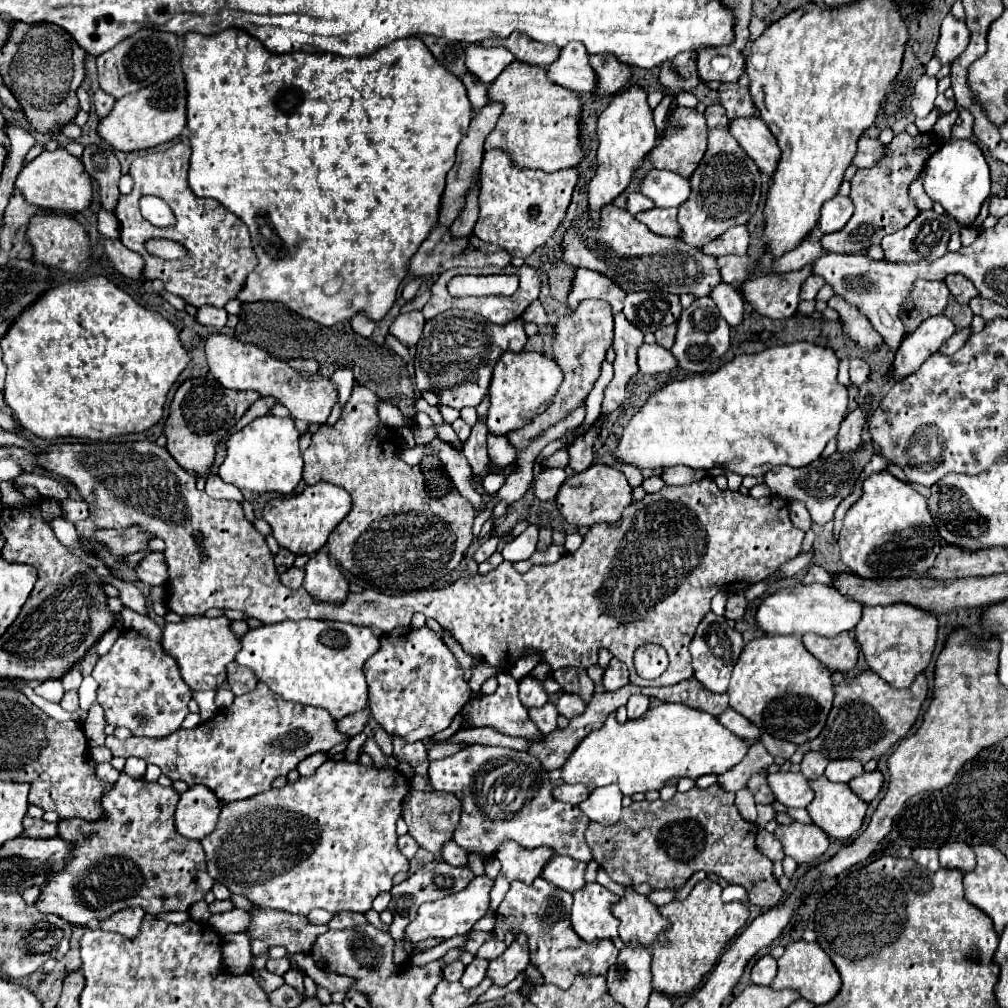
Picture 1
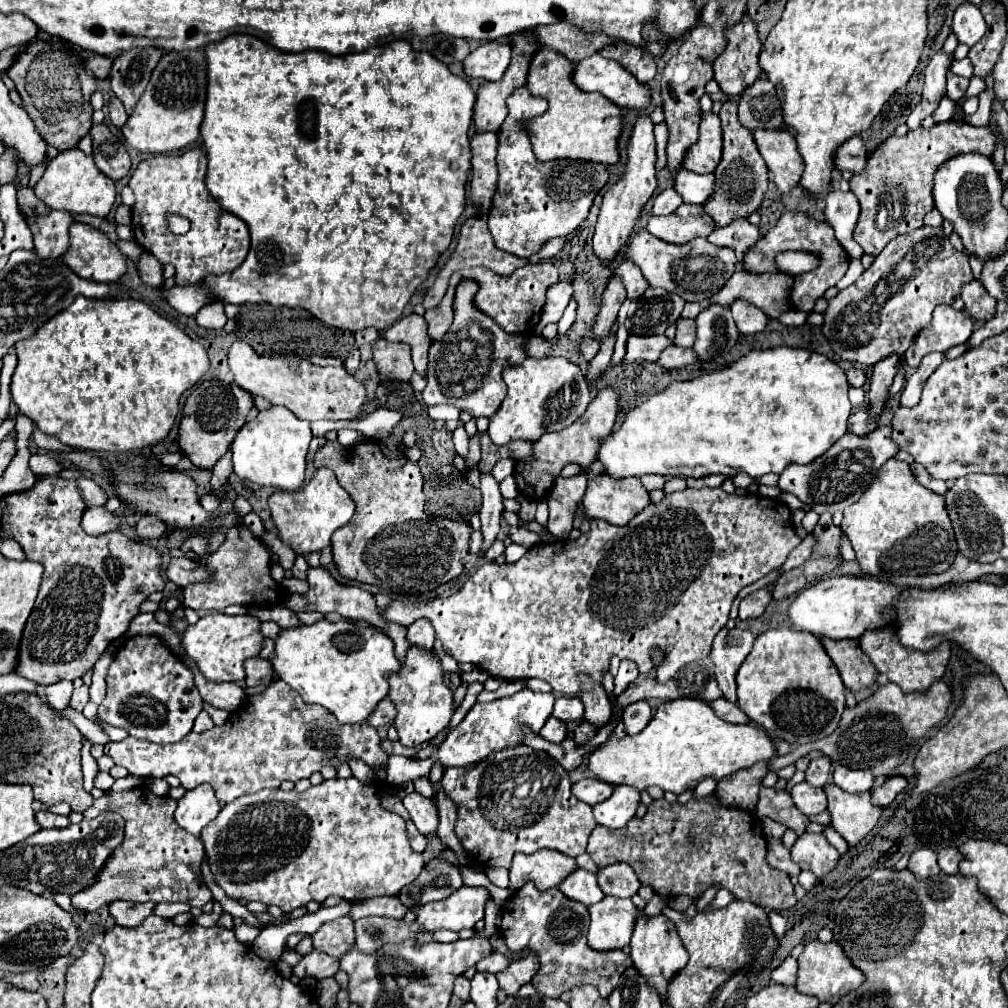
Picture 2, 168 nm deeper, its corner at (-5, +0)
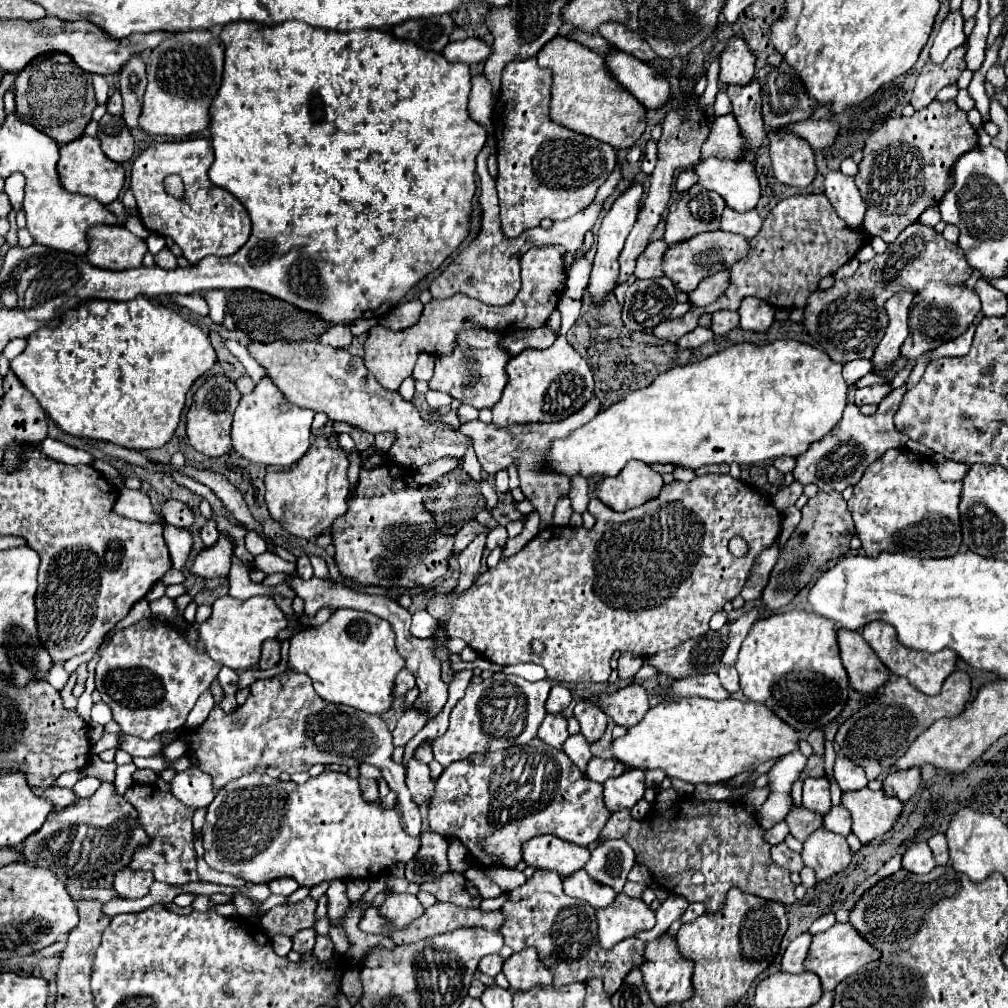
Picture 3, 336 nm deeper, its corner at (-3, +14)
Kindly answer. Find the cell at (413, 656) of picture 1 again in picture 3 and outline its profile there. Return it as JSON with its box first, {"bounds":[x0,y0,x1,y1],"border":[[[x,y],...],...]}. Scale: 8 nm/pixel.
{"bounds":[392,710,426,746],"border":[[[408,710],[396,724],[392,736],[394,736],[394,746],[404,746],[408,744],[422,728],[426,726],[426,716],[416,712],[416,710]]]}

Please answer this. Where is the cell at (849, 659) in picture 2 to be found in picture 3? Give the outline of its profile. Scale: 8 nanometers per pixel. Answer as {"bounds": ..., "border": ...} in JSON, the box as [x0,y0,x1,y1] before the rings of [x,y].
{"bounds":[838,630,890,696],"border":[[[838,630],[838,644],[844,668],[850,676],[850,686],[864,696],[872,696],[890,678],[888,668],[872,652],[872,648],[862,640],[860,632]]]}

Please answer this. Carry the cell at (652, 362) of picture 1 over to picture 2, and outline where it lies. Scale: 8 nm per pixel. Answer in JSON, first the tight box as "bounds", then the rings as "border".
{"bounds":[656,346,698,368],"border":[[[668,346],[668,348],[664,348],[662,350],[662,354],[660,354],[660,358],[656,360],[656,364],[658,366],[662,366],[662,368],[686,368],[686,366],[690,366],[690,364],[694,364],[698,358],[696,358],[696,354],[694,354],[694,350],[690,350],[690,348],[680,348],[680,346]]]}

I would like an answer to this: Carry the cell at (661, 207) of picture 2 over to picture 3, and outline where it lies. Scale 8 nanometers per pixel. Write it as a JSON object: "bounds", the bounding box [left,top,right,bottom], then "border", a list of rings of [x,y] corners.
{"bounds":[676,170,698,192],"border":[[[682,170],[680,176],[676,178],[676,190],[684,192],[688,188],[692,188],[698,182],[698,174],[694,170]]]}

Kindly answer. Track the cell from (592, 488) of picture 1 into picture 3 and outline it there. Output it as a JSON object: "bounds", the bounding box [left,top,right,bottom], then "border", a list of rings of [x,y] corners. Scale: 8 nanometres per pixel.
{"bounds":[596,462,664,512],"border":[[[628,462],[620,476],[604,478],[596,486],[596,496],[616,512],[624,512],[654,500],[664,486],[662,476],[644,462]]]}

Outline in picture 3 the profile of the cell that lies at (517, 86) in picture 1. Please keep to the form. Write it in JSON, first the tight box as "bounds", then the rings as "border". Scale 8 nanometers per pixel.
{"bounds":[538,36,646,150],"border":[[[556,36],[538,52],[538,64],[554,72],[550,108],[554,122],[612,144],[616,150],[630,148],[646,130],[646,108],[608,72],[602,54],[564,36]]]}

